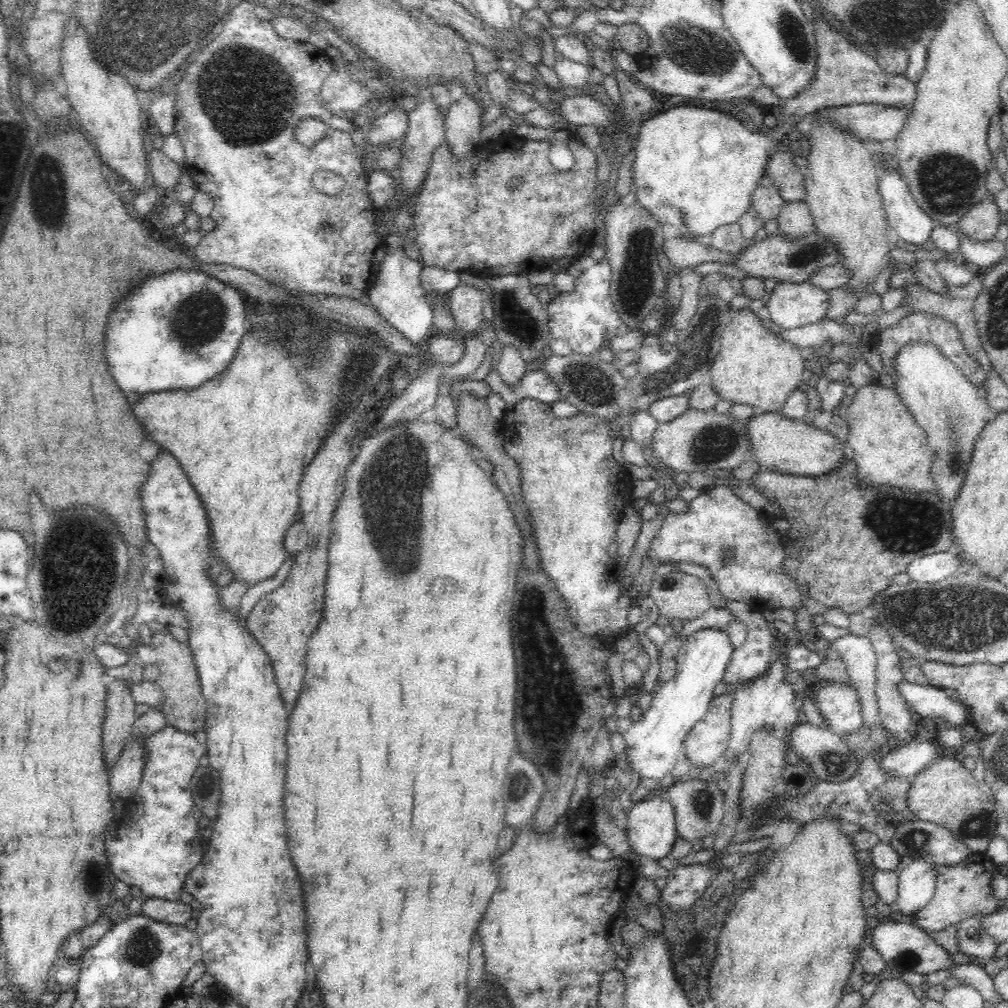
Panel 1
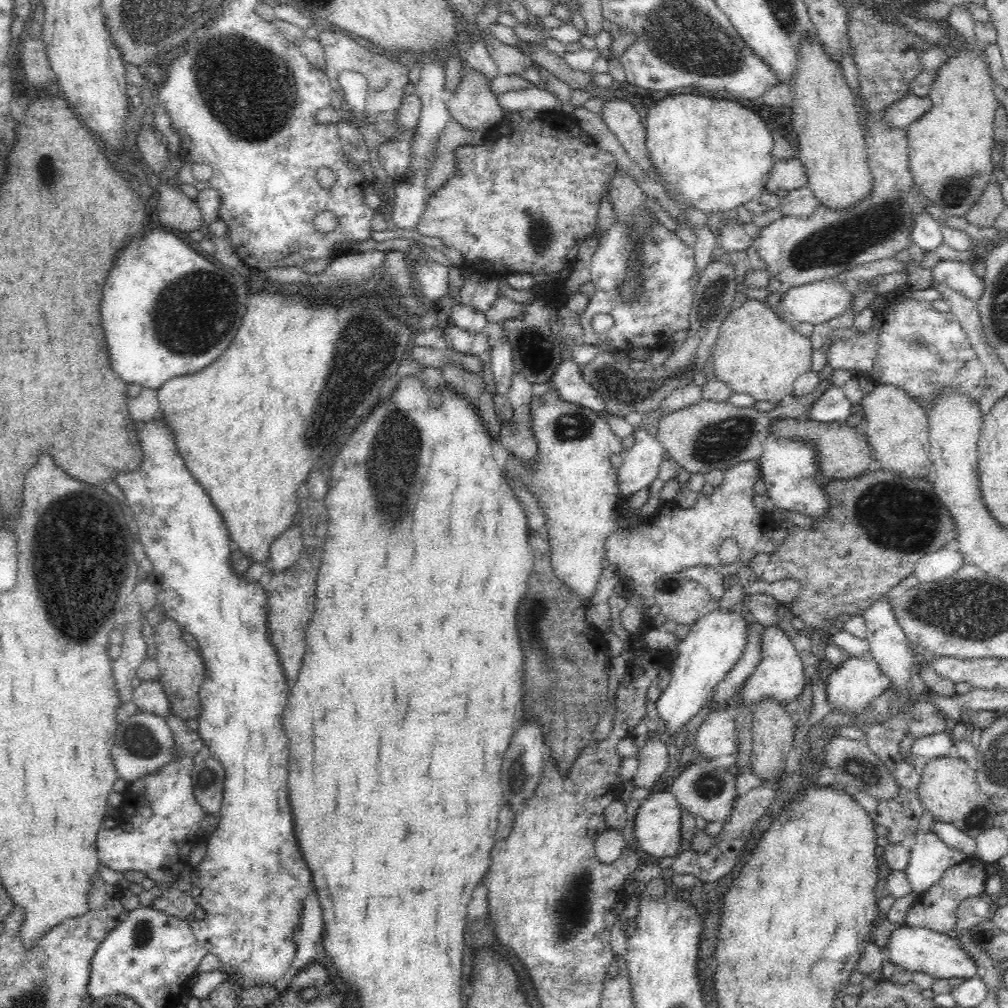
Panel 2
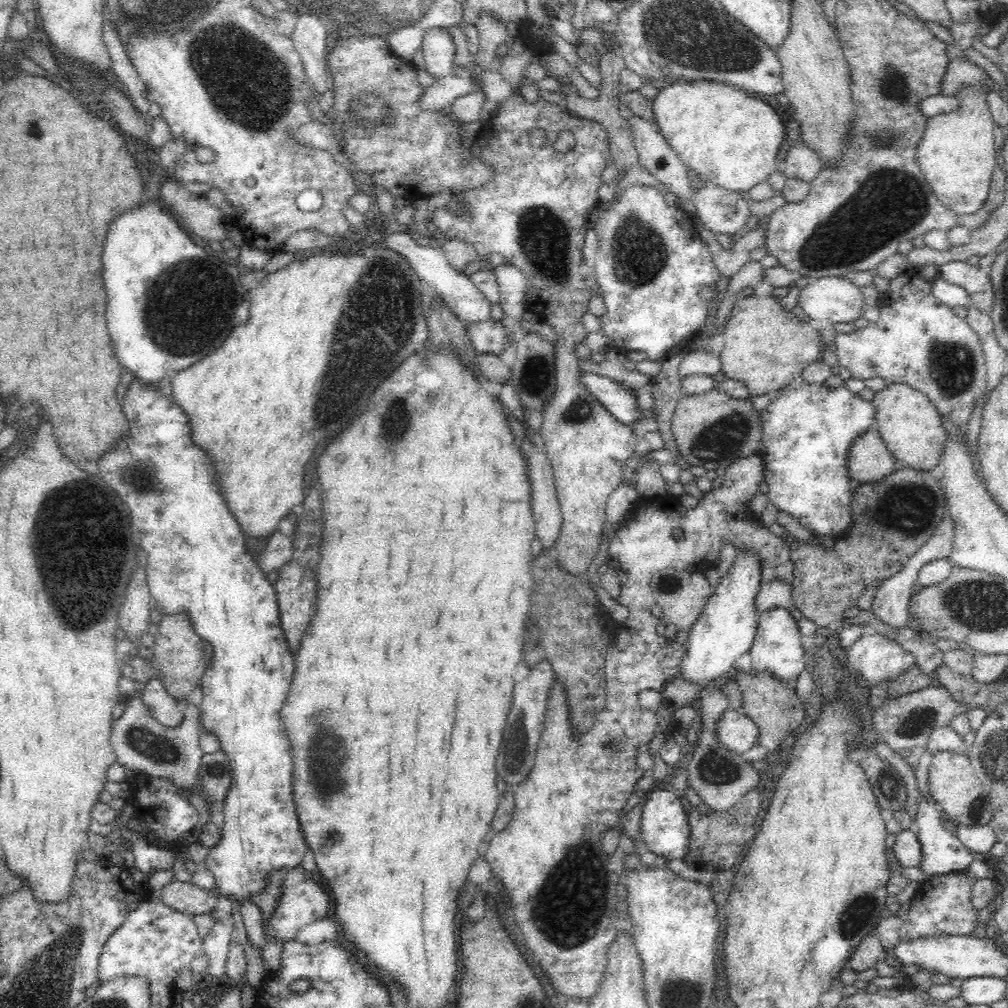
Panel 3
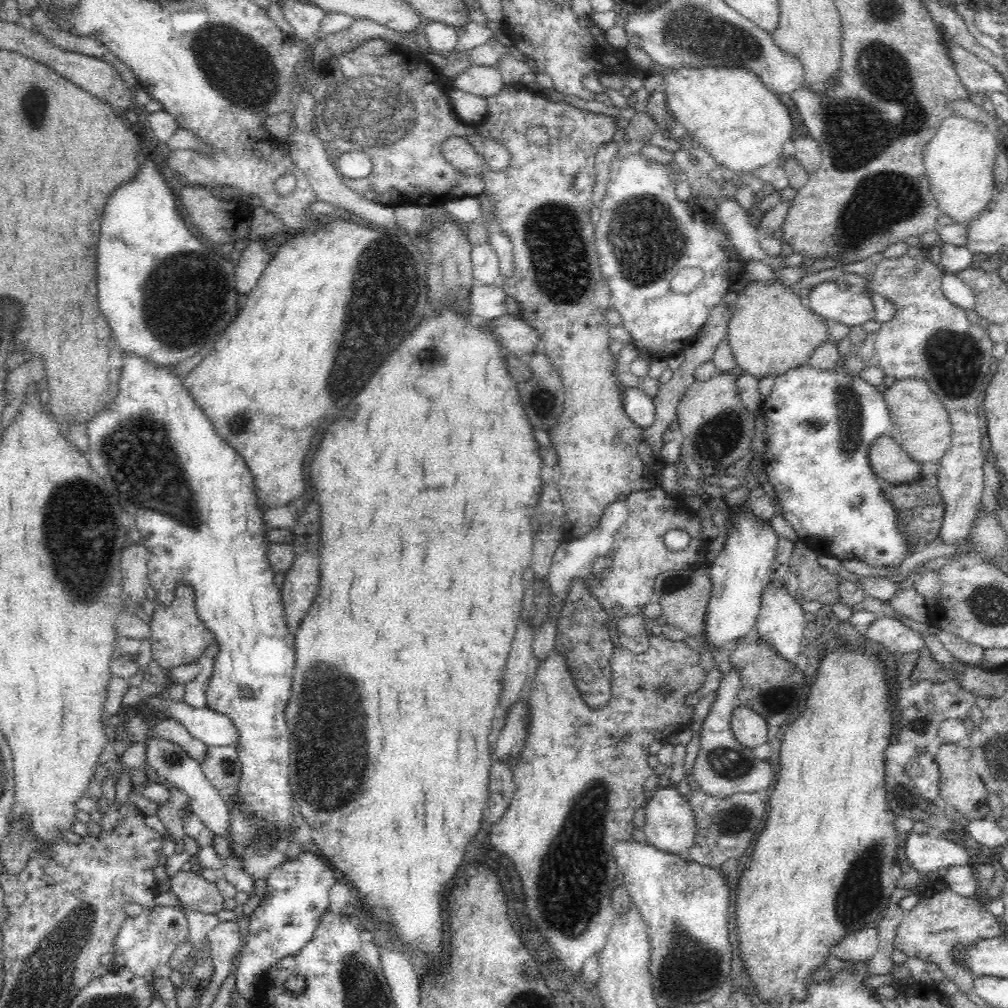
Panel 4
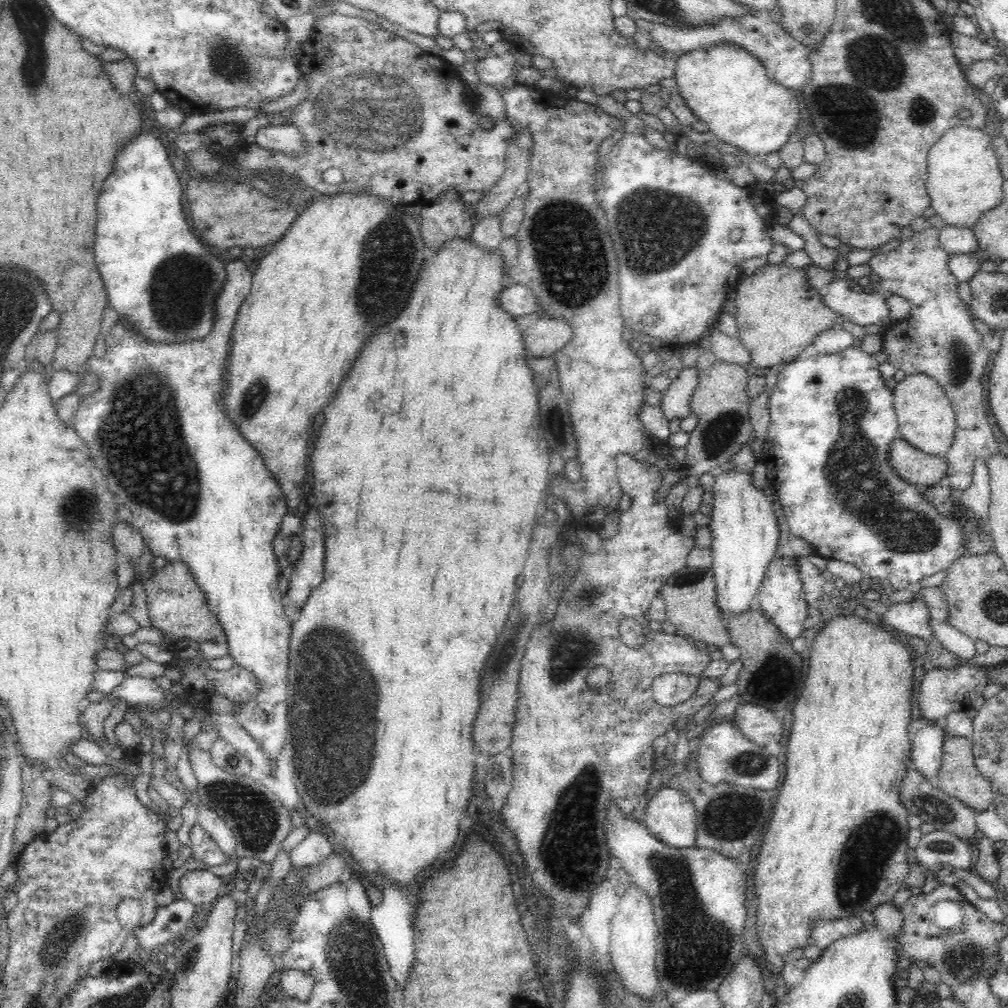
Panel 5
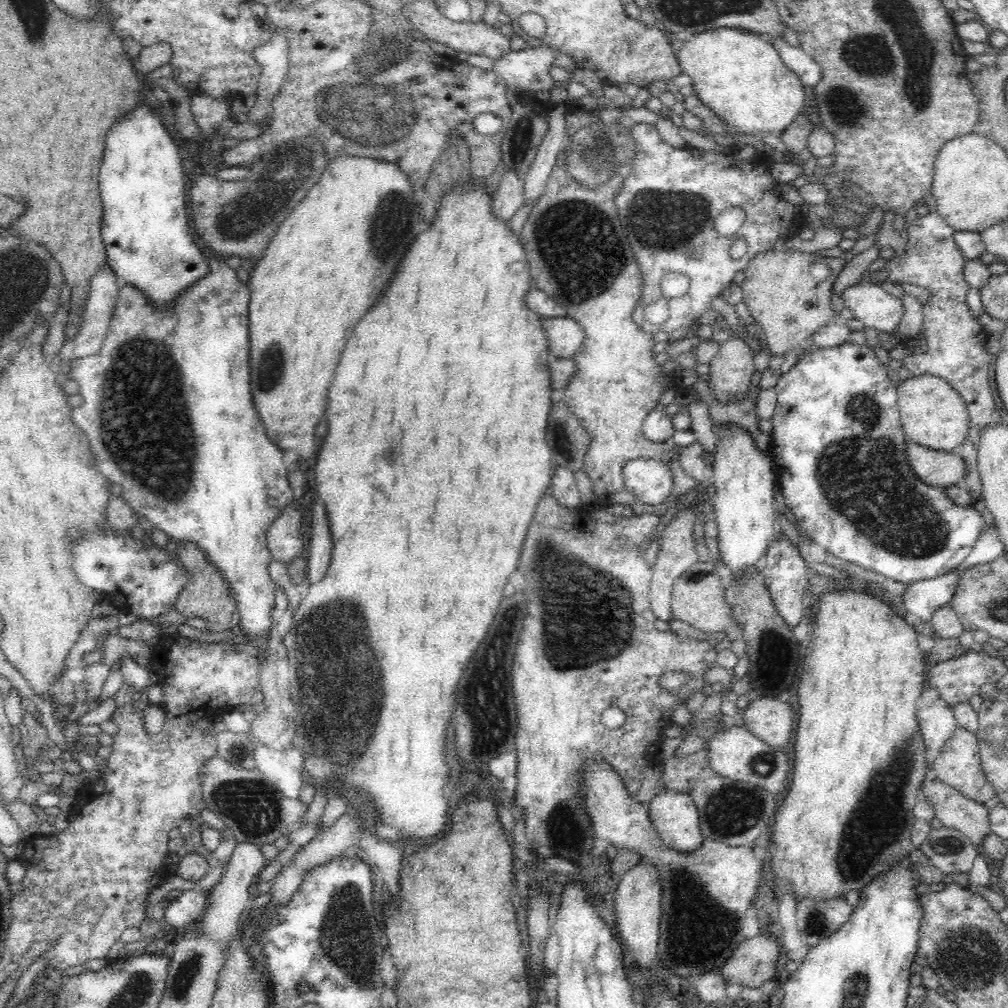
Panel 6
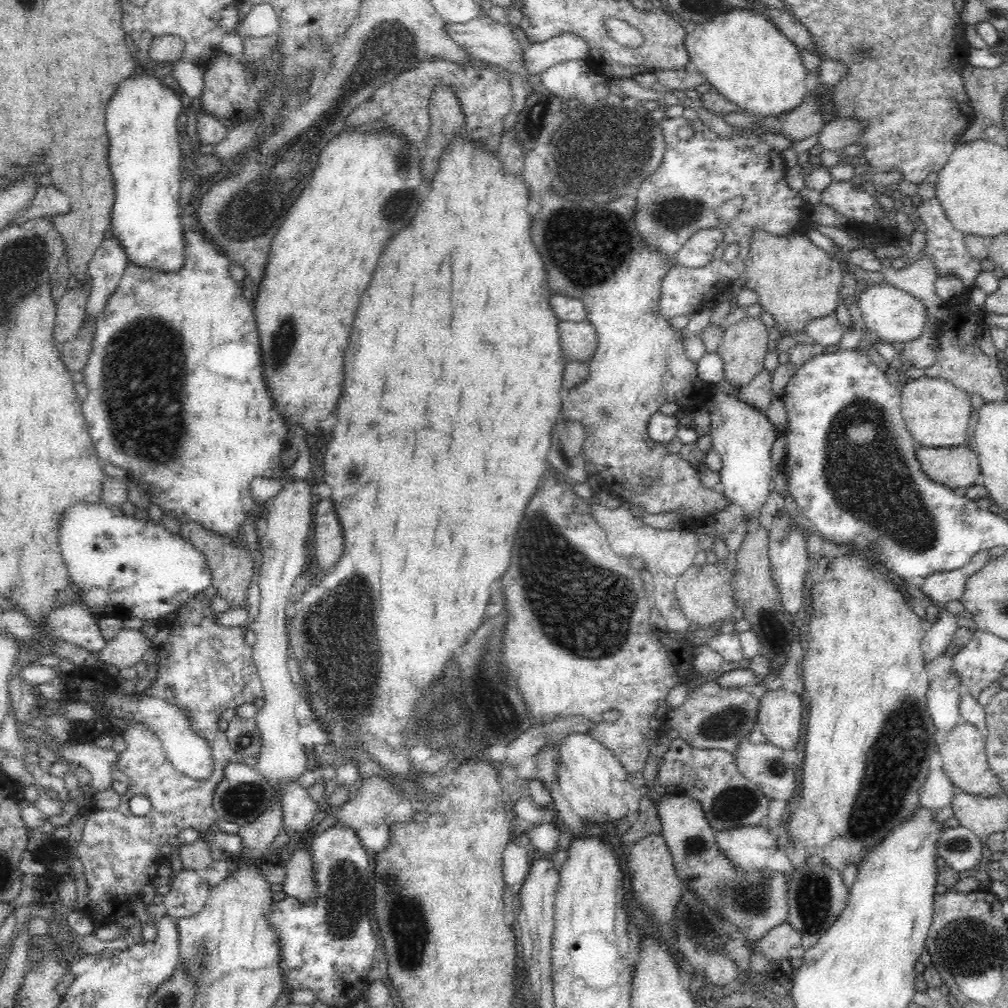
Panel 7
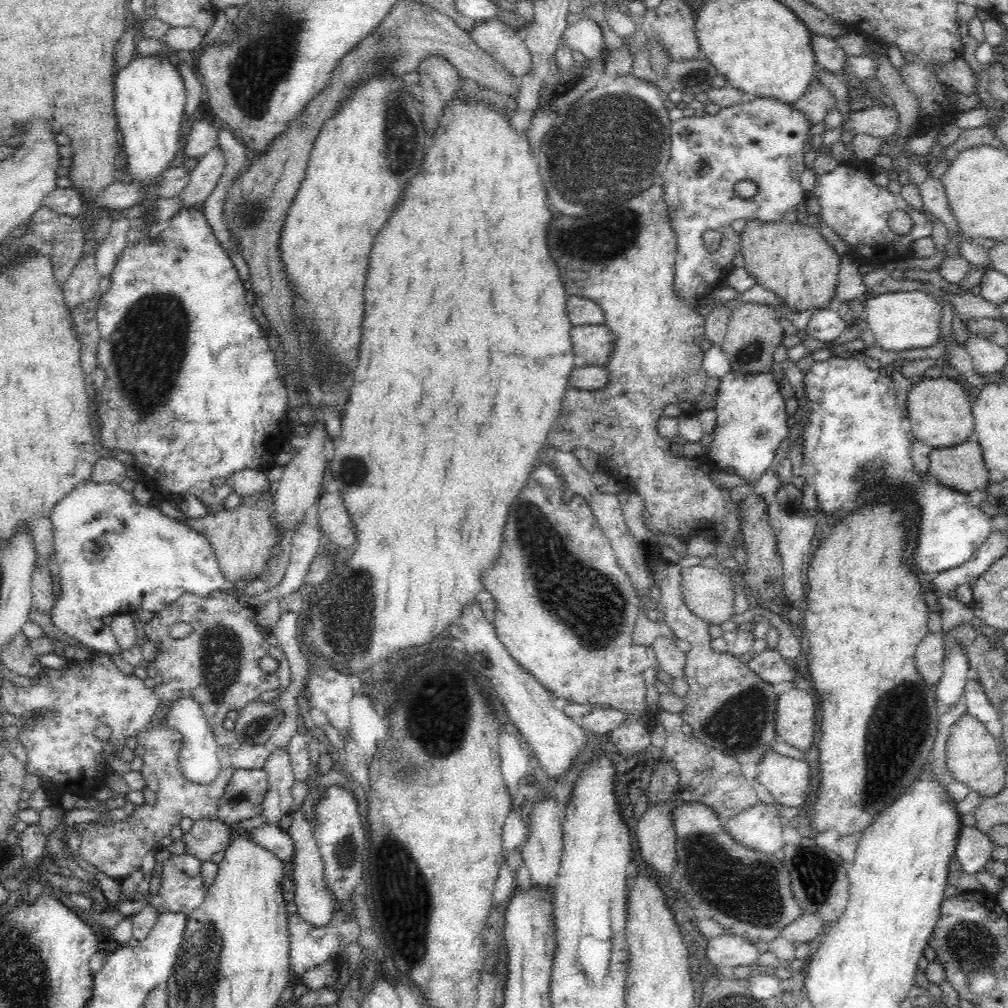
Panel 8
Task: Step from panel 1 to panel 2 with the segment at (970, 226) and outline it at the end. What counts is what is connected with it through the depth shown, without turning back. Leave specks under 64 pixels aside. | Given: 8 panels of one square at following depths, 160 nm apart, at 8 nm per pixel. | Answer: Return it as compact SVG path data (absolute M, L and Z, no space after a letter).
M991 180L980 199L968 210L964 217L966 217L968 223L974 226L990 228L1004 209L1000 185L996 180Z

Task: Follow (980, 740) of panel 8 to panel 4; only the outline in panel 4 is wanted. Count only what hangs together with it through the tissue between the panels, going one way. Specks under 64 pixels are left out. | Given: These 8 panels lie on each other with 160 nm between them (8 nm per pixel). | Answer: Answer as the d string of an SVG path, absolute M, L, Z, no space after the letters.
M943 744L933 758L940 773L939 797L943 799L945 805L956 809L968 821L986 818L990 811L987 803L987 789L979 776L969 768L971 751L957 744Z

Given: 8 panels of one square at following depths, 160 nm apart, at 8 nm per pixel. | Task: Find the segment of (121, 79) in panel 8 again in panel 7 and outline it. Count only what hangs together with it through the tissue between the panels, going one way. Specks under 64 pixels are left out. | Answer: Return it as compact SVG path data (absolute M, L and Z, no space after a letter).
M136 75L123 80L108 102L106 135L108 135L108 168L114 179L114 202L110 214L111 232L127 255L128 265L159 272L180 272L186 266L186 240L182 229L180 205L180 145L176 119L185 109L183 98L154 76Z

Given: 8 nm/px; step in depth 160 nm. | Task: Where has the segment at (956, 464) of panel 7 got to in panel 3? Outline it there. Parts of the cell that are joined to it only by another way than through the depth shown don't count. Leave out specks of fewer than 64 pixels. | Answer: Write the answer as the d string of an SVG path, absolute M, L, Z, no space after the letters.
M873 427L852 440L846 458L846 471L855 483L876 482L892 472L895 461Z

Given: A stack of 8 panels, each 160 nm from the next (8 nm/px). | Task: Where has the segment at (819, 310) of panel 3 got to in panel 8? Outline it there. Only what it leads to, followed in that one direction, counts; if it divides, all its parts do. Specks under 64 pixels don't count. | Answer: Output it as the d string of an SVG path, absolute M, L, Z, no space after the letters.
M918 290L874 295L866 301L865 313L864 321L876 338L874 344L894 352L932 346L938 340L938 323L944 316L937 300Z

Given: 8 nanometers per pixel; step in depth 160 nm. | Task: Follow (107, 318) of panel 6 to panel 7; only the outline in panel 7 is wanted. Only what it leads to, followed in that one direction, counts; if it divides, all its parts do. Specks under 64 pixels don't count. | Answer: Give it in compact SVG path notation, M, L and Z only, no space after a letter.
M104 239L89 264L91 290L87 303L86 318L98 320L106 310L108 298L118 288L124 270L128 267L127 255L118 239Z

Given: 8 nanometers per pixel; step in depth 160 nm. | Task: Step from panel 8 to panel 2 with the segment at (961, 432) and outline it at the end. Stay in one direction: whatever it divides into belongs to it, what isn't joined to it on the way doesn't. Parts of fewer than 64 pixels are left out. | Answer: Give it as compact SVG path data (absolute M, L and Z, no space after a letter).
M878 384L872 392L864 393L857 402L864 422L864 437L872 449L872 462L880 462L880 469L911 479L932 478L930 464L930 441L928 440L928 417L926 411L912 400L909 394L892 385Z

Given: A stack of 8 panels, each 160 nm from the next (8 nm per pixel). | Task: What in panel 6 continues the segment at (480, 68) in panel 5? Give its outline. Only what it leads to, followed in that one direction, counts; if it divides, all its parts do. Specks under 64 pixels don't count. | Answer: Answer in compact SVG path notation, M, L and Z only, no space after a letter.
M526 47L524 50L510 51L508 54L500 56L493 60L492 71L500 75L507 86L514 90L520 90L526 94L533 94L539 91L549 91L550 88L564 88L570 98L570 101L578 100L581 97L590 94L589 90L582 83L567 80L565 82L554 80L548 73L552 66L552 60L558 56L558 50L550 47Z

